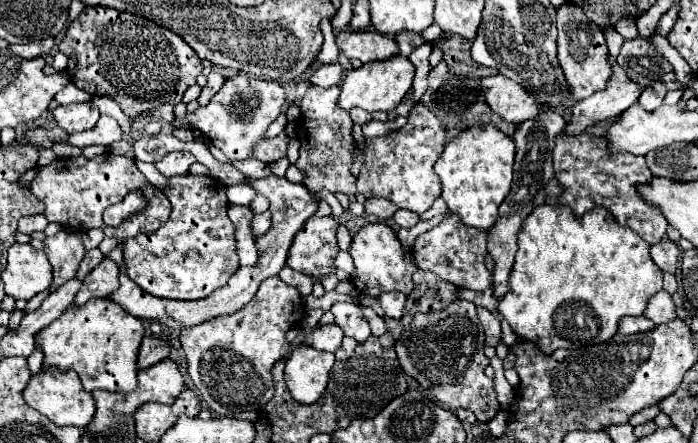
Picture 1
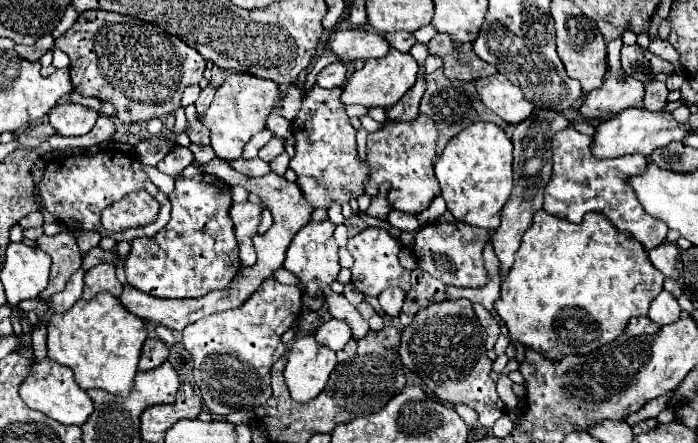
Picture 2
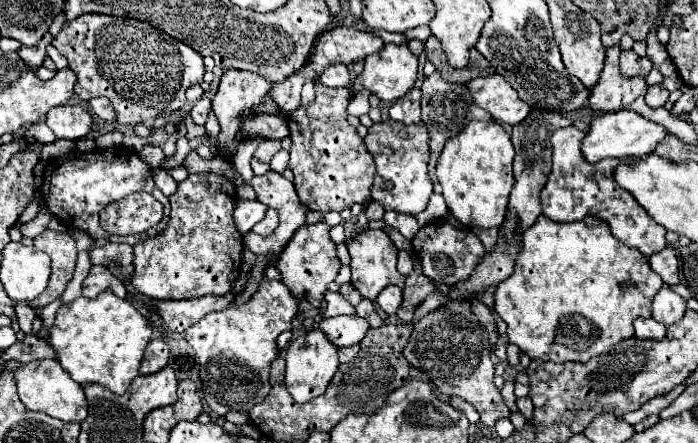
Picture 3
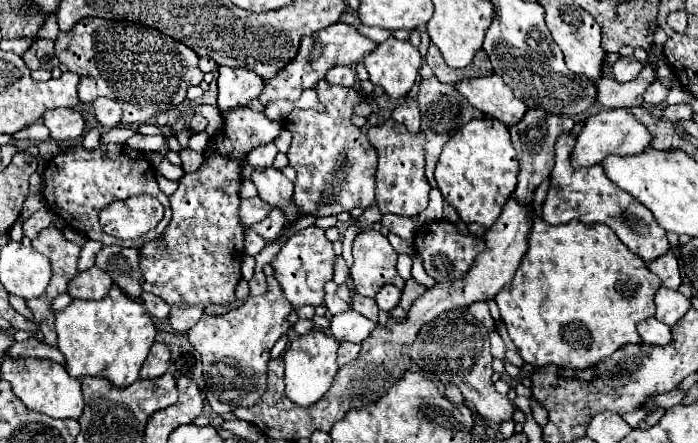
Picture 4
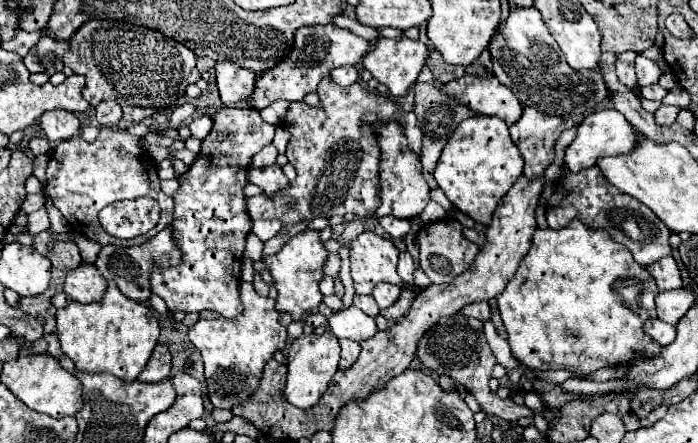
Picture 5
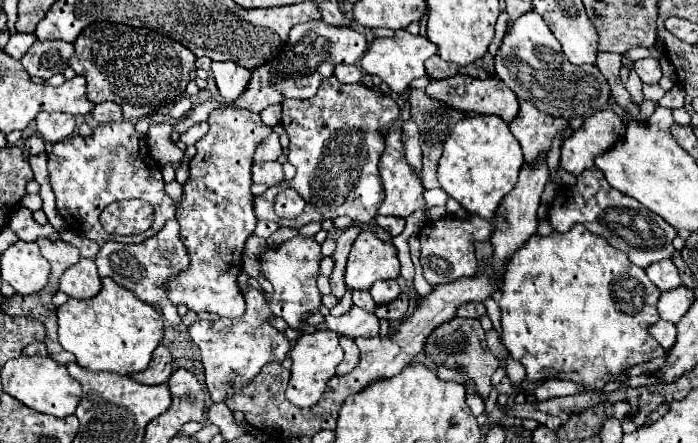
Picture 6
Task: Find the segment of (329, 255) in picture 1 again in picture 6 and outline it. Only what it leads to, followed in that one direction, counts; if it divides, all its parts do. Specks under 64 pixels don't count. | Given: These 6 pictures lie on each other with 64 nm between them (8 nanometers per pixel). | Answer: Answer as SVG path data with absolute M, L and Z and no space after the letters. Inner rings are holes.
M294 236L292 240L286 240L278 248L266 250L266 262L262 262L262 276L266 276L266 280L274 288L272 296L266 298L272 314L284 318L288 322L288 326L298 332L302 332L304 314L316 312L322 306L322 302L320 302L322 296L316 288L320 260L322 260L320 244L316 244L314 238Z

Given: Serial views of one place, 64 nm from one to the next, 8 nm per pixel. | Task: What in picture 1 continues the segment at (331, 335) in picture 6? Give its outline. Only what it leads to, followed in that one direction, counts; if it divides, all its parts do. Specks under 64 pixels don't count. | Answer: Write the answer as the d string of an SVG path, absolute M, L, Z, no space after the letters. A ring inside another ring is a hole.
M298 344L286 360L284 370L292 398L302 404L316 402L326 390L334 362L336 358L332 352L320 352L316 348L308 348L308 344Z

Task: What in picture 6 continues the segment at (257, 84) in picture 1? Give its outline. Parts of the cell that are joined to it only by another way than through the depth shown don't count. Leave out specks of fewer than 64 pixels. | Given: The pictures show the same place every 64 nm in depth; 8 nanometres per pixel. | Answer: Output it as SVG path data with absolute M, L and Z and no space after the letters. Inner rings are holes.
M212 62L212 74L222 98L228 104L246 90L246 84L250 80L250 70L234 62ZM272 132L258 148L254 155L254 162L269 162L278 160L278 156L282 154L282 146L278 140L278 134Z

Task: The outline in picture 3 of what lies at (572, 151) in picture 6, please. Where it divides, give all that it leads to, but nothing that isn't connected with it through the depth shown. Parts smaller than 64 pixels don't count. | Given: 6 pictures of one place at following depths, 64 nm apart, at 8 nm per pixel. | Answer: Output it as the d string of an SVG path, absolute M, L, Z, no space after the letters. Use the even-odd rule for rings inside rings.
M620 110L620 112L604 112L596 116L584 136L582 142L582 156L590 162L596 164L604 158L626 158L626 156L636 156L642 158L650 152L654 152L656 144L666 136L666 128L660 124L654 124L640 116L638 112L632 110Z

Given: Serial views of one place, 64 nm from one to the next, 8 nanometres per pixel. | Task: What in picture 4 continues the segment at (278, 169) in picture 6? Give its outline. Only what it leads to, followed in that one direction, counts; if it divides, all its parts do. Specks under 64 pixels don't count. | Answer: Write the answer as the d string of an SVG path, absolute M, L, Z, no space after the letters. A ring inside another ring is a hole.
M266 168L266 170L254 170L252 172L252 182L258 188L258 196L266 200L272 206L278 206L284 210L286 220L294 222L298 220L296 208L290 204L290 196L294 190L294 184L276 168Z

